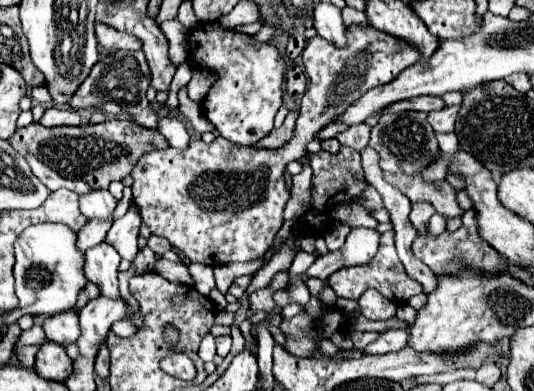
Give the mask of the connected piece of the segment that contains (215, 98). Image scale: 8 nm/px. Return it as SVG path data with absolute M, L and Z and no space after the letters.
M201 22L187 34L187 54L197 68L215 74L215 82L201 102L205 118L233 144L253 146L273 130L273 118L283 106L287 64L269 42L257 42L251 34L235 32L217 22Z

